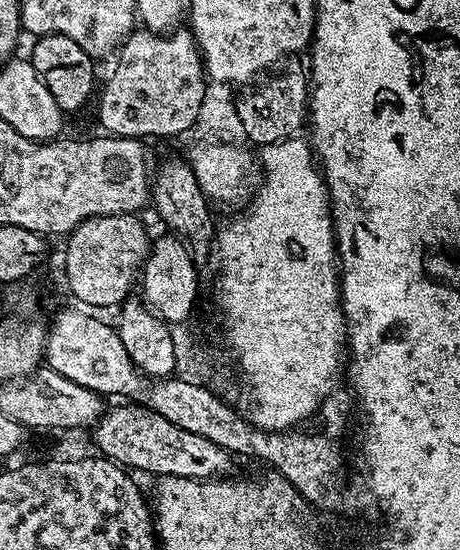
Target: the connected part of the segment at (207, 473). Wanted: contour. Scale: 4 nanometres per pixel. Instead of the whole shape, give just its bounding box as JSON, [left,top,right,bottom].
[92,403,234,483]

